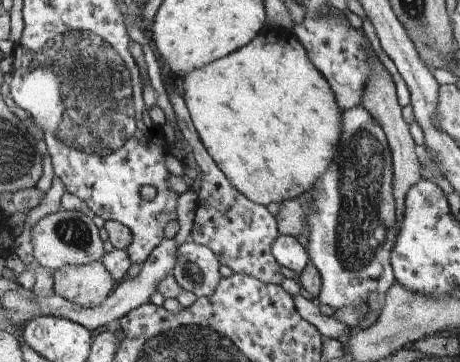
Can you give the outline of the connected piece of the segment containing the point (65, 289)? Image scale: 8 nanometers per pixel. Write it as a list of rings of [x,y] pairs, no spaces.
[[[104,264],[65,265],[54,273],[54,294],[90,309],[98,307],[115,288],[115,281]]]

